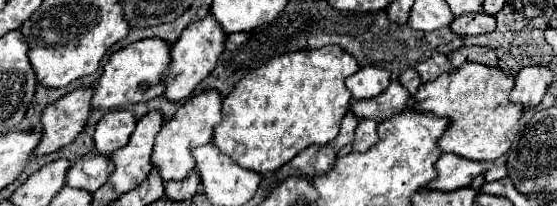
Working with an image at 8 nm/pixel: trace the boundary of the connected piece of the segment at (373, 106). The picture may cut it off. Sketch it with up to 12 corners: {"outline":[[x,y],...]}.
{"outline":[[392,81],[370,101],[352,101],[358,121],[380,121],[408,105],[408,91]]}

